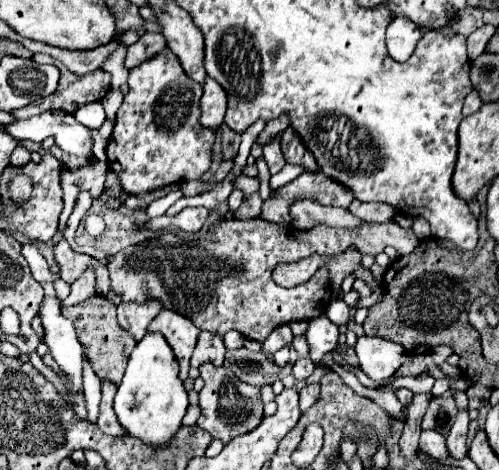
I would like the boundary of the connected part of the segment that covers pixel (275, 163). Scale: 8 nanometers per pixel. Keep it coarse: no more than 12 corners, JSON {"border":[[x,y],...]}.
{"border":[[280,140],[264,146],[264,158],[270,174],[276,174],[284,166],[280,152]]}

